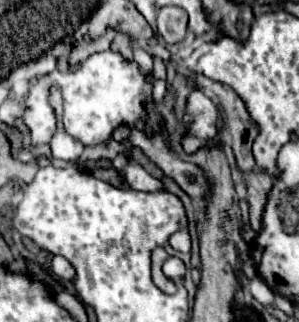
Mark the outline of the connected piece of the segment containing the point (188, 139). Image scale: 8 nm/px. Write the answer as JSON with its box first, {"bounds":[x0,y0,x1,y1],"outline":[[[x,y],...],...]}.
{"bounds":[182,132,204,154],"outline":[[[186,132],[186,134],[184,134],[184,138],[182,138],[182,148],[184,148],[184,152],[194,154],[194,152],[196,152],[196,150],[200,150],[202,146],[204,146],[204,142],[202,142],[200,138],[192,136],[190,132]]]}

